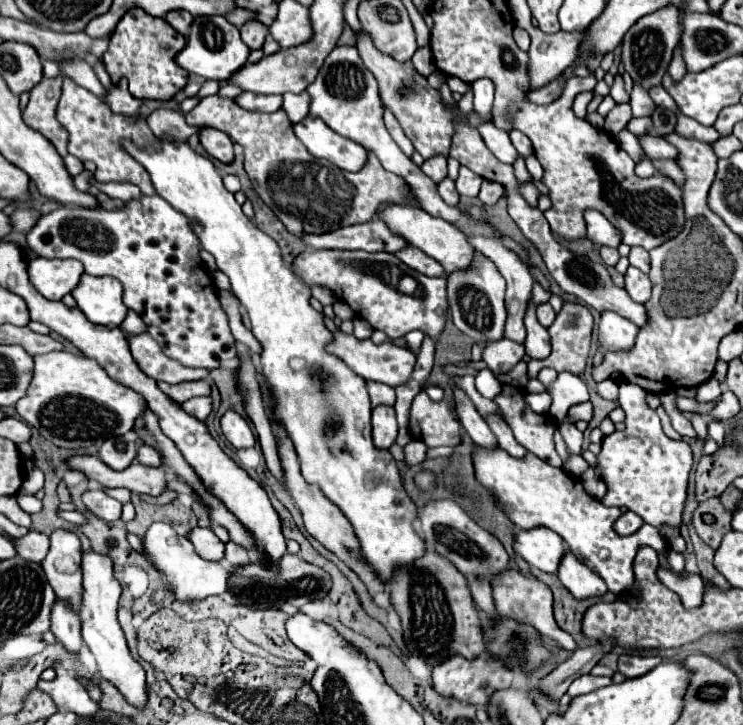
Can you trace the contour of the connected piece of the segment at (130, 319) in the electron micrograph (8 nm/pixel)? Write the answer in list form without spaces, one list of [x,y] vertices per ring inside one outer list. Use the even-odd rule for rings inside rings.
[[[129,310],[125,322],[121,324],[121,330],[123,330],[127,336],[137,336],[137,334],[145,332],[145,324],[143,324],[143,320],[141,320],[133,310]]]

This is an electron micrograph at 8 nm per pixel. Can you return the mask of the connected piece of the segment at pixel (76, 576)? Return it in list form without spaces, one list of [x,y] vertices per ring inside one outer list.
[[[55,530],[51,534],[51,546],[41,562],[49,584],[57,598],[67,600],[73,608],[81,606],[81,542],[77,534],[69,530]]]

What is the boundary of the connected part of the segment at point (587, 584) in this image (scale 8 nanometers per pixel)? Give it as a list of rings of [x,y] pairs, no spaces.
[[[567,552],[561,560],[559,580],[573,594],[575,600],[587,600],[603,596],[607,592],[605,582],[591,568],[577,562],[577,558],[571,552]]]

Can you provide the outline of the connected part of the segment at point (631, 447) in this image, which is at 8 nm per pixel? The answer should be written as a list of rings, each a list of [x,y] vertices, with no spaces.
[[[621,380],[619,406],[627,414],[625,428],[603,438],[599,460],[599,472],[607,482],[607,496],[601,500],[605,506],[627,508],[639,514],[651,526],[681,528],[683,506],[687,500],[687,482],[693,466],[693,452],[685,440],[671,440],[661,430],[661,422],[655,410],[645,402],[647,392],[635,384]]]

